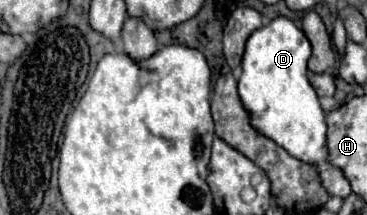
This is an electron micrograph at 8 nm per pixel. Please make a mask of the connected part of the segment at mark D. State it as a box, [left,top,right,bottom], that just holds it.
[239,16,351,198]

